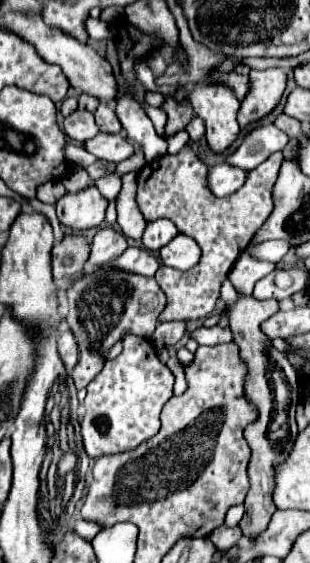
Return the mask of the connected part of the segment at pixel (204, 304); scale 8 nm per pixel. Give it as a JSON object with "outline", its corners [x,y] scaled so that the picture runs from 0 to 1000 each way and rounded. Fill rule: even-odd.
{"outline":[[[597,259],[565,277],[532,274],[494,288],[474,288],[442,306],[442,362],[468,391],[494,394],[513,387],[545,387],[565,394],[584,416],[629,423],[655,448],[648,465],[623,472],[623,480],[577,483],[539,472],[506,480],[500,497],[539,526],[539,544],[513,561],[519,572],[642,568],[687,551],[687,540],[706,529],[713,501],[732,494],[739,476],[758,469],[771,451],[797,440],[874,377],[874,334],[894,320],[906,288],[906,270],[874,274],[855,288],[797,309],[797,323],[758,345],[726,352],[700,352],[674,337],[674,298],[616,270],[610,259]]]}

